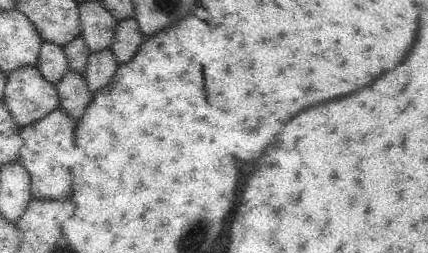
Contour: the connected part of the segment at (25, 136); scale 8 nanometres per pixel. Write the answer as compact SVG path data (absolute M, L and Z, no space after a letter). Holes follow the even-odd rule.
M57 107L47 117L39 119L31 125L25 125L21 129L20 136L23 139L23 145L19 149L19 162L31 175L32 199L69 199L73 195L71 185L75 181L75 175L79 175L79 169L77 169L75 161L71 159L73 153L77 151L75 127L77 127L77 119L69 117L61 107ZM69 191L71 191L71 195L67 195Z

